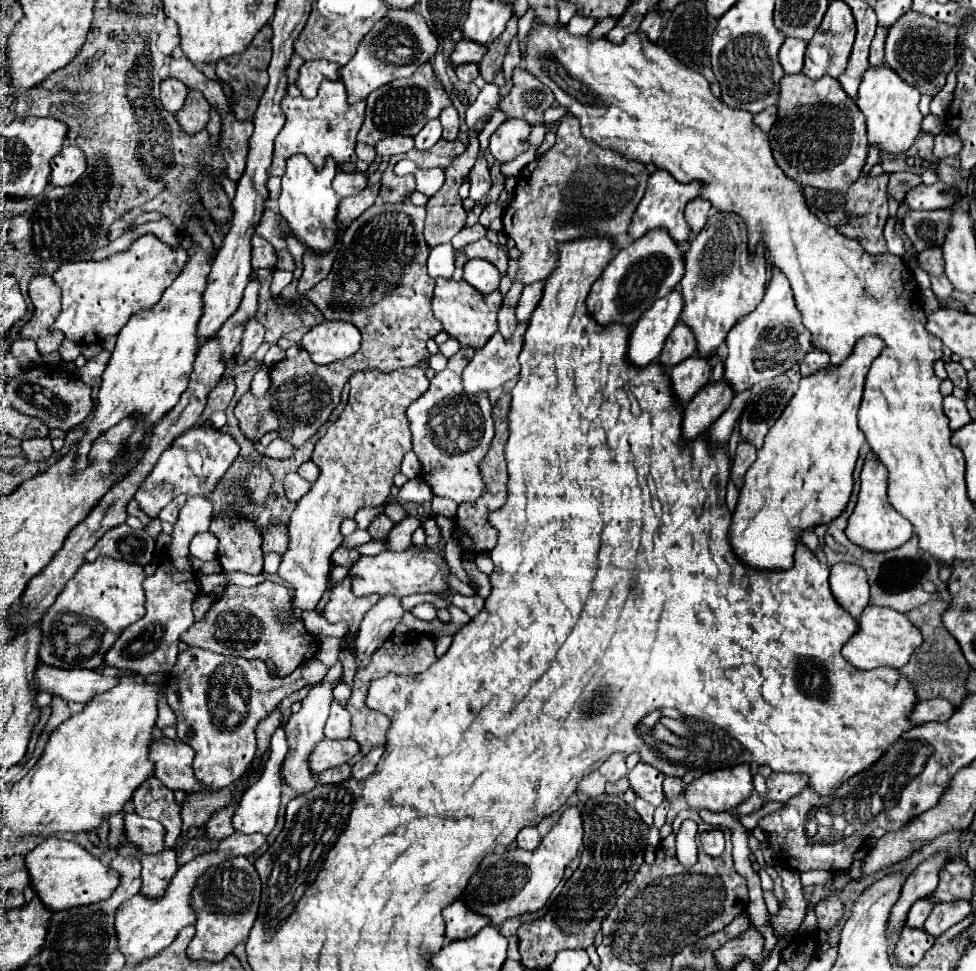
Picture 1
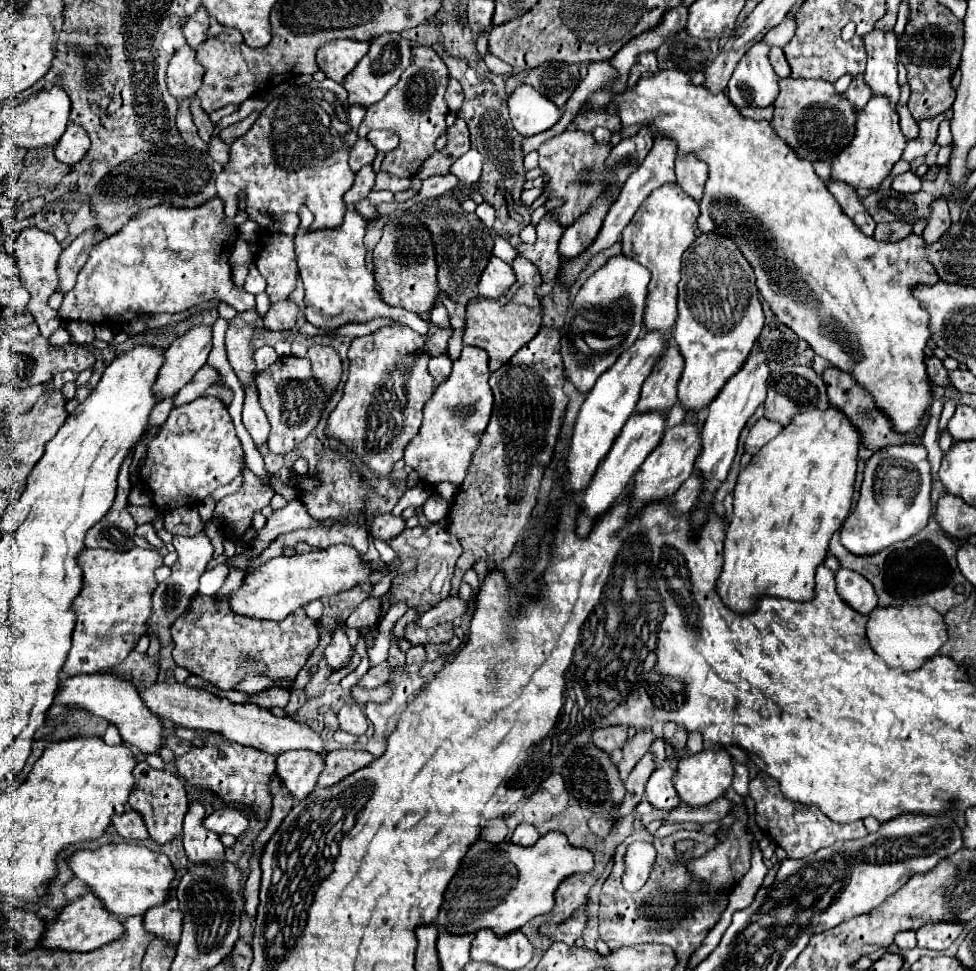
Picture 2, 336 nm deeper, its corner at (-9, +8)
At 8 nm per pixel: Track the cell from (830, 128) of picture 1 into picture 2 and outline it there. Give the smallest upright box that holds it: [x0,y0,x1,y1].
[771,78,857,162]

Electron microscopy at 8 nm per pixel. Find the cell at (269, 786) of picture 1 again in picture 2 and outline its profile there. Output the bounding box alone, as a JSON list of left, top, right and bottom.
[203,808,247,836]

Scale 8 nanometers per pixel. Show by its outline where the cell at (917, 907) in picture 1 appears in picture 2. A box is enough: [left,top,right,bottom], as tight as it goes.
[895,930,917,950]

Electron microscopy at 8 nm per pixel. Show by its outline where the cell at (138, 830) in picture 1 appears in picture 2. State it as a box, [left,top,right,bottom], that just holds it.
[111,810,149,840]

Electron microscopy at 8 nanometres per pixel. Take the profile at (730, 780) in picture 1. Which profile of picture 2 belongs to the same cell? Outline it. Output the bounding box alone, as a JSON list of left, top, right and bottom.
[673,746,733,806]

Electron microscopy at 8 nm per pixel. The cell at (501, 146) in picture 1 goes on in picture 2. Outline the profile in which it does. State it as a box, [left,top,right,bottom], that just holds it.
[507,84,561,136]

